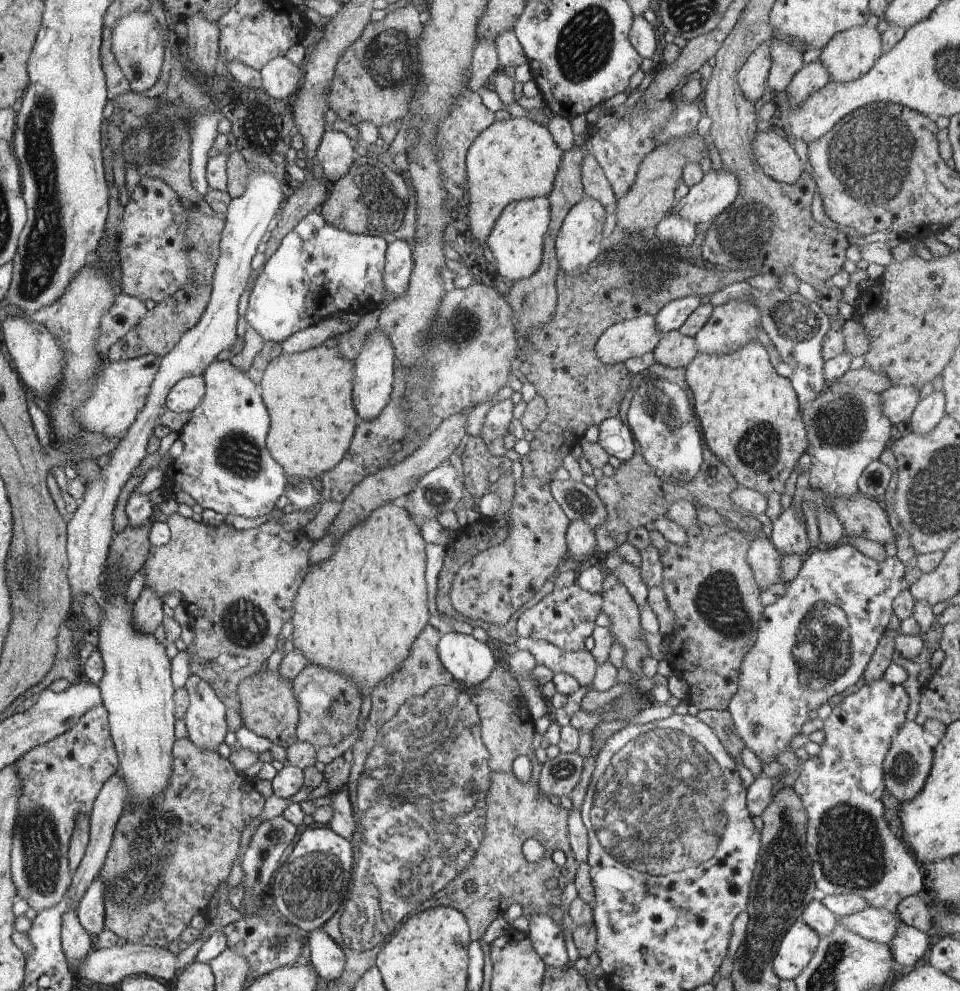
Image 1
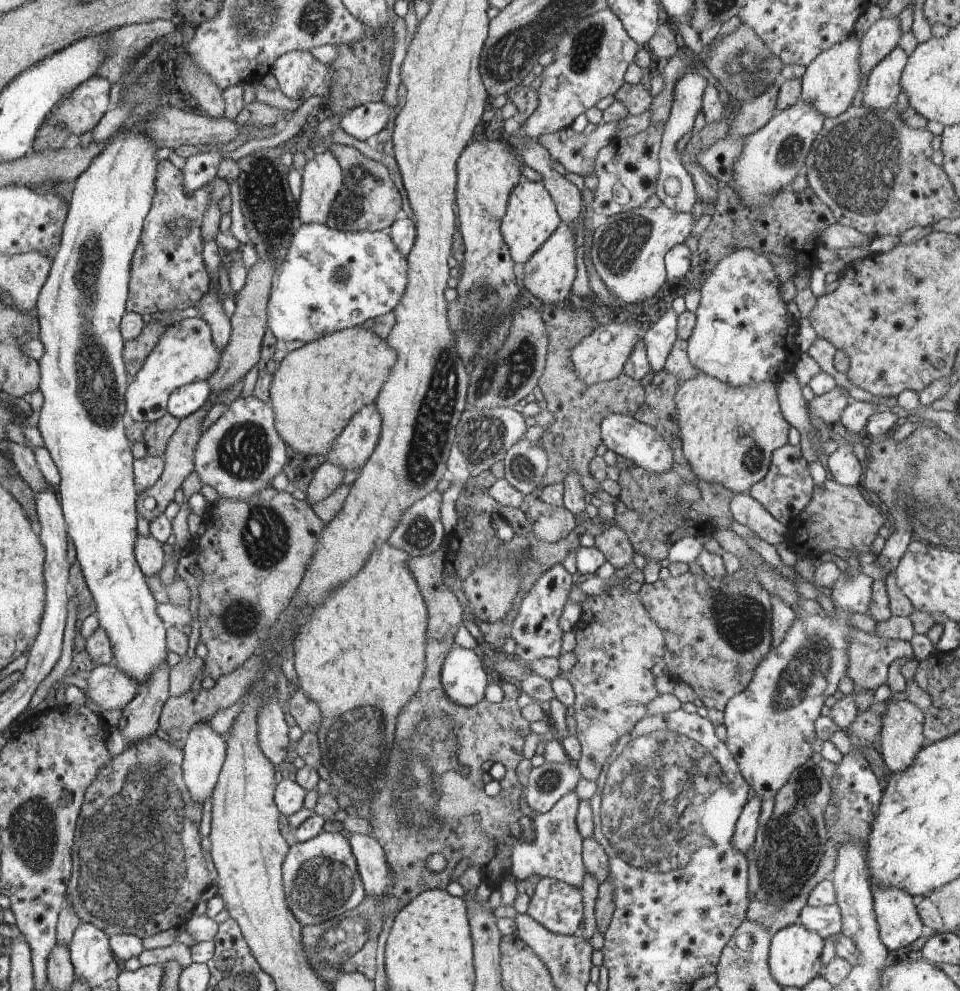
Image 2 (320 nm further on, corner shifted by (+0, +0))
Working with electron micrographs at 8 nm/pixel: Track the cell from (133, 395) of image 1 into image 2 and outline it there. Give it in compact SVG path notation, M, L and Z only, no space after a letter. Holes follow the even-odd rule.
M200 317L185 318L165 328L155 350L148 355L140 372L133 376L125 400L134 421L155 421L167 414L170 396L180 387L209 380L219 368L222 352L216 346L210 325Z

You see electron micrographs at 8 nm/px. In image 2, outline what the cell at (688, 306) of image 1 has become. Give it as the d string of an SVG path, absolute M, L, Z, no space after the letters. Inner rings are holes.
M674 309L668 310L658 322L646 324L642 340L647 348L647 359L651 370L659 373L677 339L677 315Z

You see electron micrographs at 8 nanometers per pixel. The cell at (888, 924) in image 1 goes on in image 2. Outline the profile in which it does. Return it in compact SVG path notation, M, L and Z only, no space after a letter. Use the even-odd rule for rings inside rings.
M837 903L825 907L806 904L799 917L799 922L804 928L817 932L823 939L842 932L841 910Z

